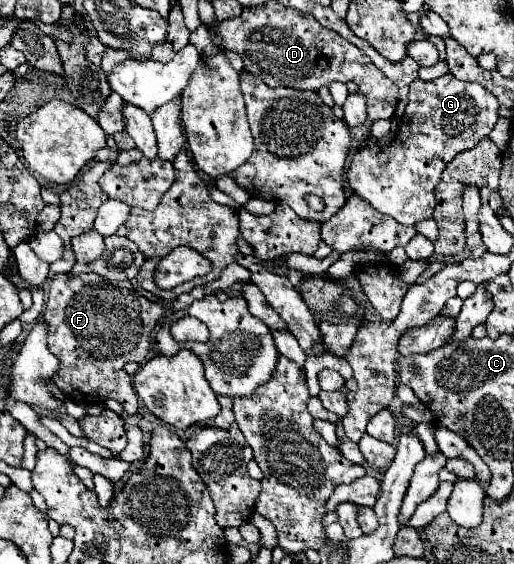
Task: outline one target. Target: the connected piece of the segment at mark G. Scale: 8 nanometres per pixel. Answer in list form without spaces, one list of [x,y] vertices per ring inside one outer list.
[[[444,74],[432,82],[414,80],[408,106],[394,140],[386,146],[366,146],[356,152],[346,172],[348,188],[354,196],[366,200],[376,212],[386,214],[400,224],[414,226],[434,212],[434,186],[446,164],[460,152],[474,148],[486,138],[498,120],[498,100],[480,84],[460,82]]]

